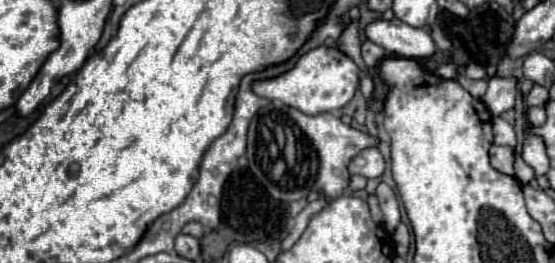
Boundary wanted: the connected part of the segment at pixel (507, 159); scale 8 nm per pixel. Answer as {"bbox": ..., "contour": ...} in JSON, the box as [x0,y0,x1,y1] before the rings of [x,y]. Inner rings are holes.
{"bbox":[490,144,514,176],"contour":[[[494,144],[494,146],[490,148],[490,164],[492,164],[498,172],[508,174],[508,176],[514,176],[514,152],[512,152],[512,148]]]}

